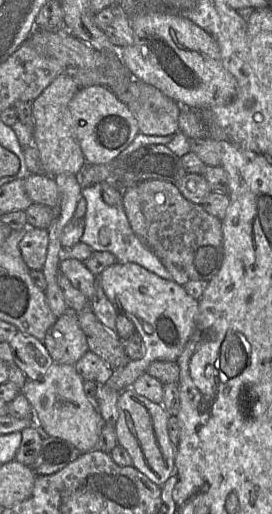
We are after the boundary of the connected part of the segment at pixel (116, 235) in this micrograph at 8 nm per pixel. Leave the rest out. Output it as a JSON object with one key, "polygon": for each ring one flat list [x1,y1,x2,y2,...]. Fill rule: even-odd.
{"polygon":[[95,184,82,189,82,197,87,202,84,215,84,232,80,241,88,244,94,251,111,252,120,263,136,263,166,280,172,280,161,260,146,246,146,244,133,232,123,207,108,205,102,198,101,184],[104,227,109,234,110,241,107,245,99,242,99,231]]}

